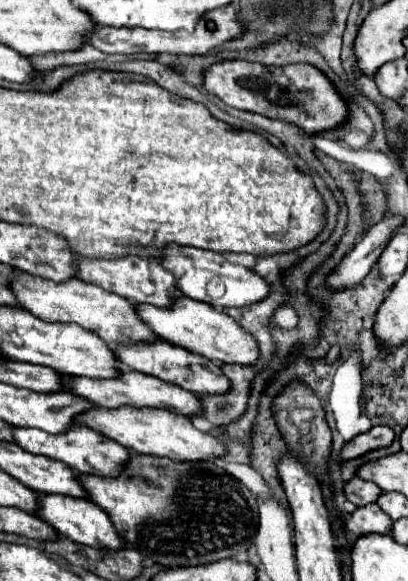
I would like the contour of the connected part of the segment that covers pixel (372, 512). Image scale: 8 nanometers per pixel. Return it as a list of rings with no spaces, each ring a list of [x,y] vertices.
[[[378,504],[360,506],[346,520],[346,530],[356,538],[368,534],[390,534],[390,526],[392,526],[390,516]]]

